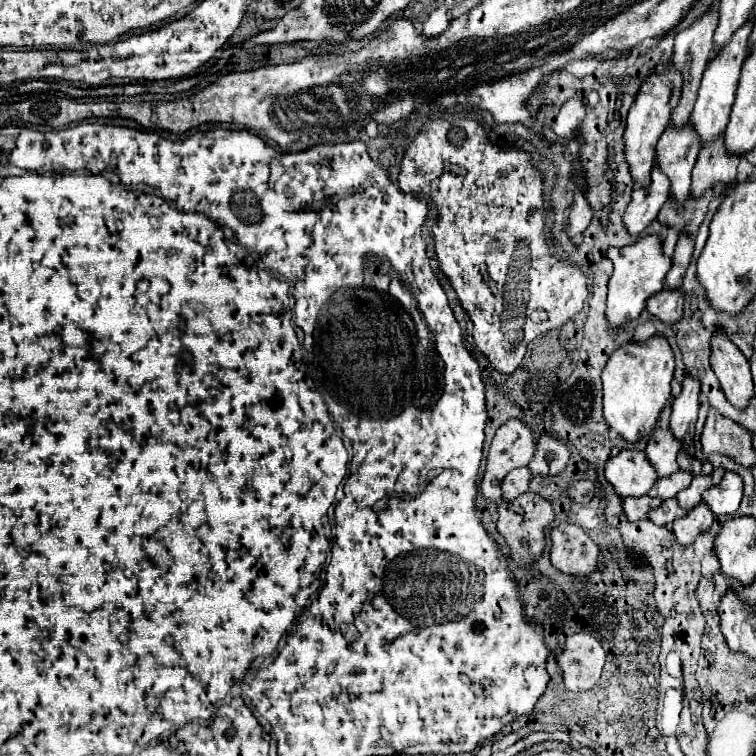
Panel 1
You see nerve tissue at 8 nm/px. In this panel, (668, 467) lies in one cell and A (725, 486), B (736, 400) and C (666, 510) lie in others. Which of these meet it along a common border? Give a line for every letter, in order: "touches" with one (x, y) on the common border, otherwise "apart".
A: apart
B: apart
C: apart

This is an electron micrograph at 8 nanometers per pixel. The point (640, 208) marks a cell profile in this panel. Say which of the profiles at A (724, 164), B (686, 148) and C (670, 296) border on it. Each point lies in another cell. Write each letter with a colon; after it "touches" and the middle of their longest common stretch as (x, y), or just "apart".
A: apart
B: touches (666, 176)
C: apart

